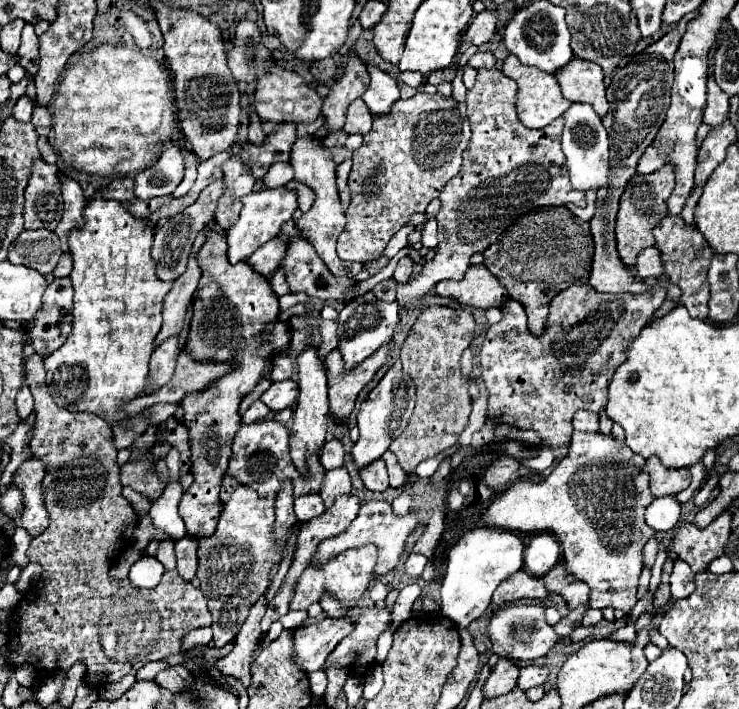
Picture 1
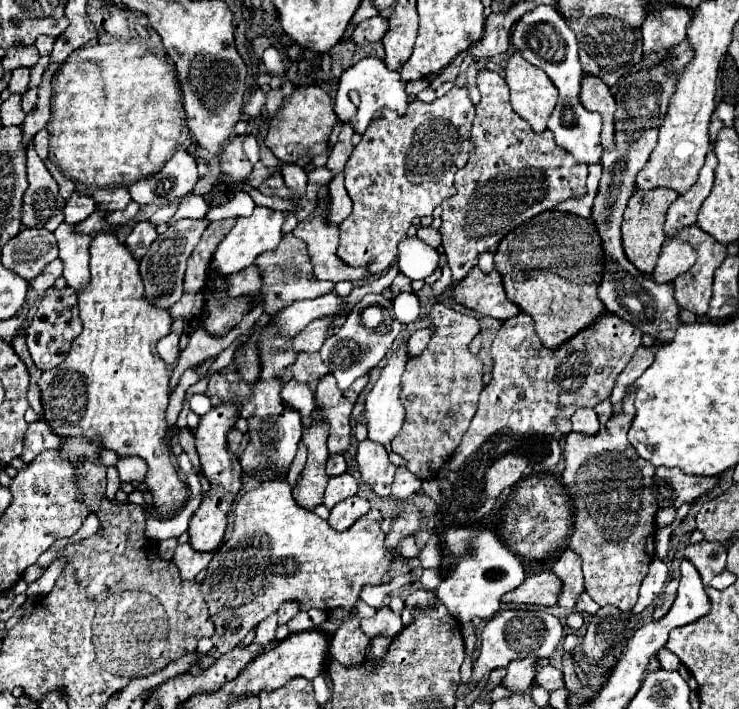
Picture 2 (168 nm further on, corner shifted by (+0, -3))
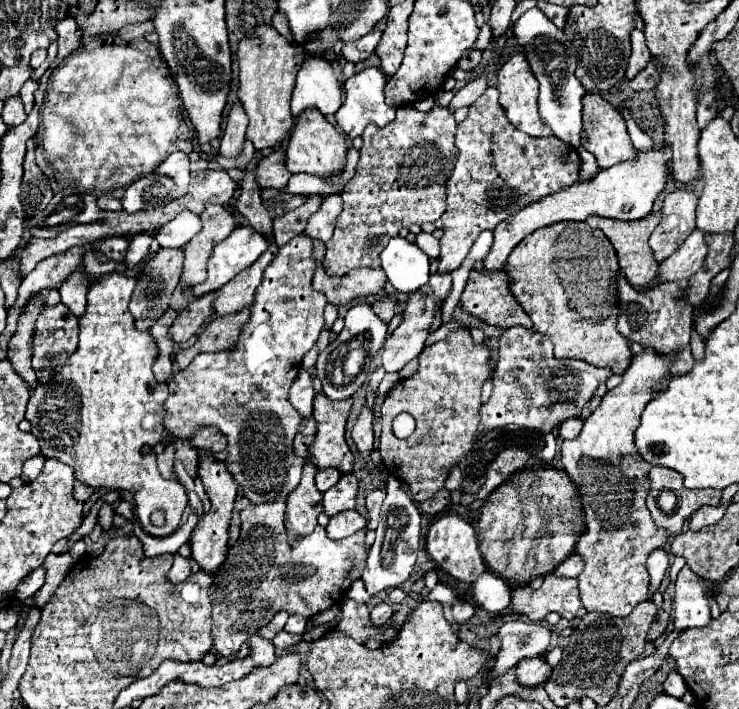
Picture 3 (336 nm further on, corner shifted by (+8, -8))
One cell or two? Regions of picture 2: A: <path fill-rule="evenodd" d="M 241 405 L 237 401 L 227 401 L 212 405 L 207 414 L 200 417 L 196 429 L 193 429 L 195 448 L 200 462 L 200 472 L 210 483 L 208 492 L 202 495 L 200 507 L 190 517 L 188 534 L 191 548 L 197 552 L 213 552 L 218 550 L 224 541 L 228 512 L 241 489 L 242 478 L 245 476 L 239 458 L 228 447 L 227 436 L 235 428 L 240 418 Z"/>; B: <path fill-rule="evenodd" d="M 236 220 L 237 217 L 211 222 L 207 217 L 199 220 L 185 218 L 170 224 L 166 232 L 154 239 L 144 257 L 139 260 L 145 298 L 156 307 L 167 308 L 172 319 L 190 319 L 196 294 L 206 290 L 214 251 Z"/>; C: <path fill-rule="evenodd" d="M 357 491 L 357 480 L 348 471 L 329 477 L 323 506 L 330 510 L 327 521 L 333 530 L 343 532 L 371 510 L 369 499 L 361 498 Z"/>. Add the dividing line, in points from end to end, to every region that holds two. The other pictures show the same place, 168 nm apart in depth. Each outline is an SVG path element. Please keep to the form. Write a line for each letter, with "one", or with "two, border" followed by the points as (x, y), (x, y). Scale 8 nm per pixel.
A: one
B: two, border (210, 222), (201, 233), (186, 260), (181, 296), (167, 308)
C: two, border (356, 495), (341, 499), (329, 509)

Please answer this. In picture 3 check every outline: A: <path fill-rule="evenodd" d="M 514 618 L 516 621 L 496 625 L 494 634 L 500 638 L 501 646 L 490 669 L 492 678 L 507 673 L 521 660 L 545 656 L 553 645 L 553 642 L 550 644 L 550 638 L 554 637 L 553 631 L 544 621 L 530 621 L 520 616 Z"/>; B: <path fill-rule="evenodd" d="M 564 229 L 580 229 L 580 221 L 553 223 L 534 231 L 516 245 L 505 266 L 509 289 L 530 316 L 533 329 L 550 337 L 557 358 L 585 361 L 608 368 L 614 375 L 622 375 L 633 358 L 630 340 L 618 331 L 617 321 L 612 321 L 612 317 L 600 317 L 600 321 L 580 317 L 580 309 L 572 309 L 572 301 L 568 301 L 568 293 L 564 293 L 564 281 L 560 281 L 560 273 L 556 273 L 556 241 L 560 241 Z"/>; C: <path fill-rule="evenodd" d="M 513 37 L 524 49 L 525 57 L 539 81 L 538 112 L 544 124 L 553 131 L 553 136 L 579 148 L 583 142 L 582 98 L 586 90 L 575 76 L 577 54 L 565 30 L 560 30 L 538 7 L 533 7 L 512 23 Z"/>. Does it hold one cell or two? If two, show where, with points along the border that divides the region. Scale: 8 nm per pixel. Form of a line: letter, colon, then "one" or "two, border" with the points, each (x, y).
A: one
B: one
C: one

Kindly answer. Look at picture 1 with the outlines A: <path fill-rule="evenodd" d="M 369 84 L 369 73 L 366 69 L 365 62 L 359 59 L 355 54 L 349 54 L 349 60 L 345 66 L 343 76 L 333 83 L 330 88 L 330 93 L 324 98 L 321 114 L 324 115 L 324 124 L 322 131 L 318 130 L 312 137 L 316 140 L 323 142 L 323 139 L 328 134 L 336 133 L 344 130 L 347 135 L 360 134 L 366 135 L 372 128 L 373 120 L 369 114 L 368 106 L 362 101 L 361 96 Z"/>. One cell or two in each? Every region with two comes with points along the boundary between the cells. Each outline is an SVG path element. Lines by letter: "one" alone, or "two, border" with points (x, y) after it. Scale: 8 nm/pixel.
A: two, border (360, 98), (356, 98), (347, 107), (343, 129)

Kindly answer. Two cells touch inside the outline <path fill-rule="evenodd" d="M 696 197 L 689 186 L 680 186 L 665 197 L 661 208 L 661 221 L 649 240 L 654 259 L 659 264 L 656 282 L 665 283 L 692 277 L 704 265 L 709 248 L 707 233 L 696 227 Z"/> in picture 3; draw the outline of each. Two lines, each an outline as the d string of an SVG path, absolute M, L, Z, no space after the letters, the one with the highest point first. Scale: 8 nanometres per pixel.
M680 186L665 197L661 221L649 240L650 249L658 264L673 255L697 228L696 197L689 186Z
M696 228L683 245L658 266L656 282L676 281L686 279L696 274L704 265L708 255L707 233Z

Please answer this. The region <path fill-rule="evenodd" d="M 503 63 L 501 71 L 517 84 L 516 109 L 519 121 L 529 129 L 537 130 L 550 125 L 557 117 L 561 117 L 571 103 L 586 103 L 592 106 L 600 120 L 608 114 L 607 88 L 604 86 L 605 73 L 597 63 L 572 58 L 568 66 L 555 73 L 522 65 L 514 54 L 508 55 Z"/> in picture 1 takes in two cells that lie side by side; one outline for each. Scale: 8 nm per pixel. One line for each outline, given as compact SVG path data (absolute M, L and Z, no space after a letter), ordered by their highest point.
M514 54L508 55L503 63L504 65L501 71L517 84L517 115L519 121L521 121L525 127L535 130L544 128L550 125L550 123L553 123L557 117L561 117L564 110L568 109L571 101L568 101L568 99L562 95L560 85L554 73L546 72L538 67L522 65L518 57Z
M572 58L568 62L568 66L564 66L560 72L554 73L556 80L560 85L562 95L571 103L586 103L594 108L597 117L603 120L609 110L609 103L606 98L606 86L604 86L605 73L597 63L583 61L581 59Z

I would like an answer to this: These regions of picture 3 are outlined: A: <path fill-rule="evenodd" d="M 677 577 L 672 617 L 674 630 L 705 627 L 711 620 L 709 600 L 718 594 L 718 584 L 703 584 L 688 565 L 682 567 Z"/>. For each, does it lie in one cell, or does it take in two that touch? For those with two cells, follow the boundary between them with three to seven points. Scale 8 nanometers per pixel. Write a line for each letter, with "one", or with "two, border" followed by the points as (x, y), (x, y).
A: one

